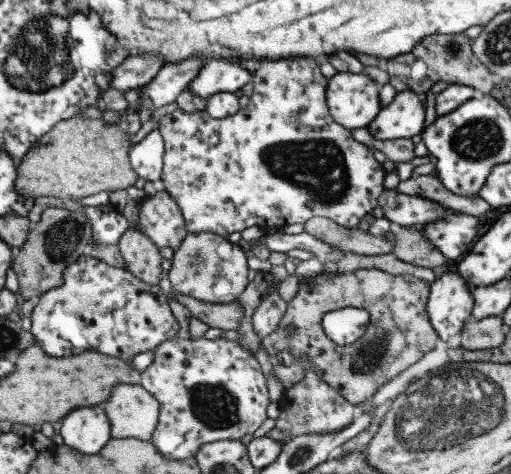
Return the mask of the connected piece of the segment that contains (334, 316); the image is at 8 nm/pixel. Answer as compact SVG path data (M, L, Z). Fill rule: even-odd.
M346 307L326 313L322 317L325 335L337 345L351 345L363 337L370 320L365 309Z

